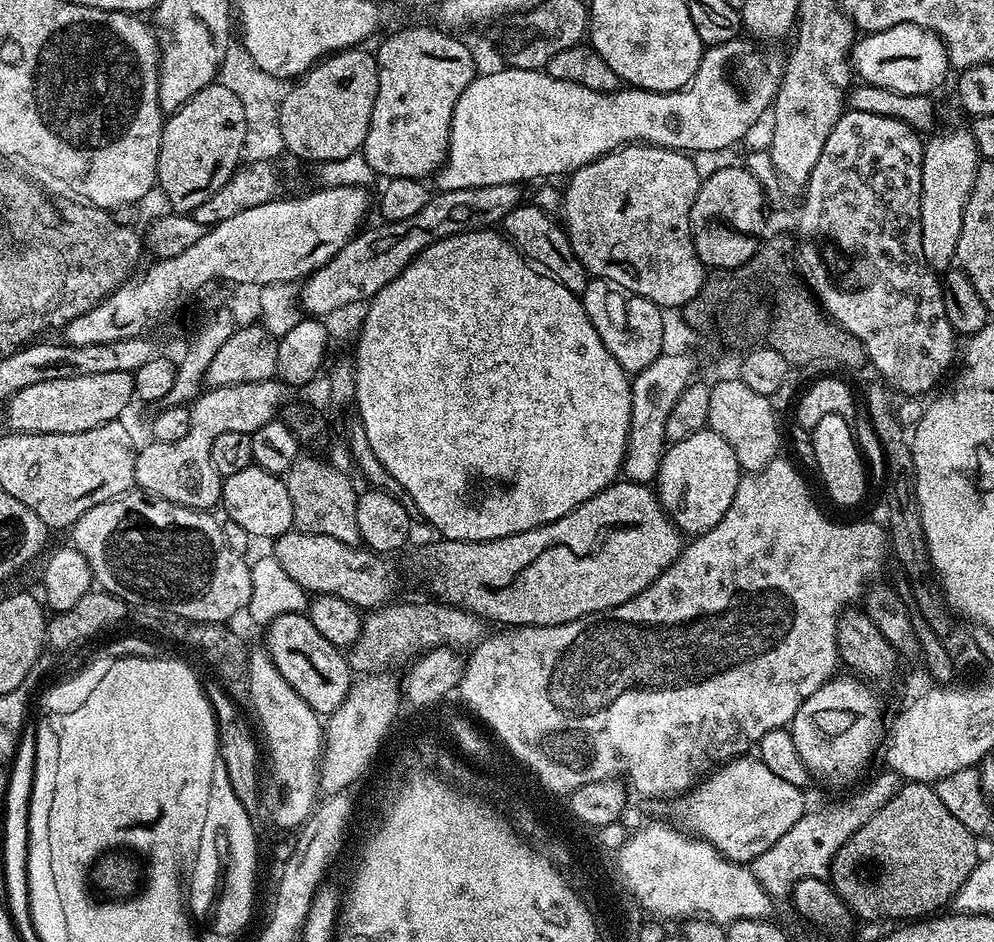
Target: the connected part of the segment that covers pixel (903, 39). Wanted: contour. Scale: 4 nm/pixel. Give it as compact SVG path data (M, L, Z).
M899 24L861 35L852 46L851 62L855 75L863 83L902 95L932 94L950 73L948 48L943 40L917 24Z

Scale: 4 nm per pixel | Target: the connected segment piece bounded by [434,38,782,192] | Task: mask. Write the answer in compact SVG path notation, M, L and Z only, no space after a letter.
M737 38L730 42L722 42L713 48L705 47L704 57L698 62L698 70L694 78L685 88L679 88L673 92L648 92L645 88L633 88L631 86L621 87L615 92L599 92L598 90L587 89L586 86L575 84L572 81L560 81L548 75L547 71L535 68L513 68L503 66L497 72L478 74L462 90L462 98L454 106L454 118L450 126L450 138L448 139L448 154L444 157L442 167L435 173L436 188L441 192L450 190L466 190L467 188L481 188L482 186L498 186L499 184L523 185L523 180L536 180L539 176L560 176L576 172L582 166L602 158L607 152L613 152L616 148L622 148L625 144L656 144L659 148L674 148L677 152L720 152L723 148L728 148L731 144L736 144L760 119L765 119L766 113L771 109L776 92L780 88L780 77L782 75L782 60L776 56L771 56L764 48L755 48L752 44L747 44L744 38Z

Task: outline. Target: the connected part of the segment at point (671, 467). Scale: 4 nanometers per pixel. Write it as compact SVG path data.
M705 430L665 447L654 491L681 533L695 538L714 530L714 526L722 522L722 514L726 514L726 510L730 510L730 502L734 502L741 475L742 469L738 458L734 458L734 450L730 450L730 442L717 432Z

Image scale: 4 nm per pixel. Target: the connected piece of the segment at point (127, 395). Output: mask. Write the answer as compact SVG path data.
M107 372L98 374L82 374L74 378L54 378L46 382L34 382L34 386L26 386L26 390L18 390L6 402L8 408L4 416L8 419L8 428L13 432L26 434L78 434L82 430L94 430L94 426L102 426L111 420L120 420L123 417L124 407L133 403L131 372Z

